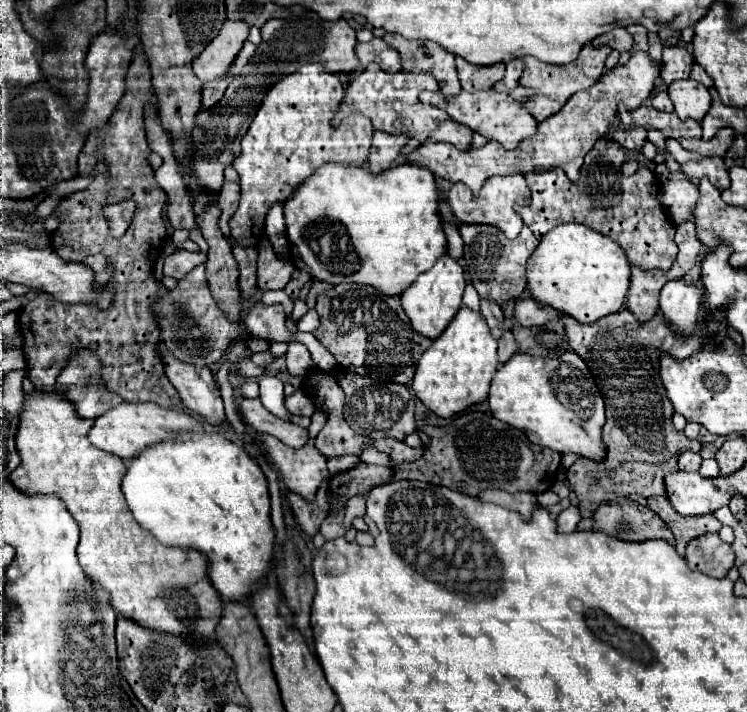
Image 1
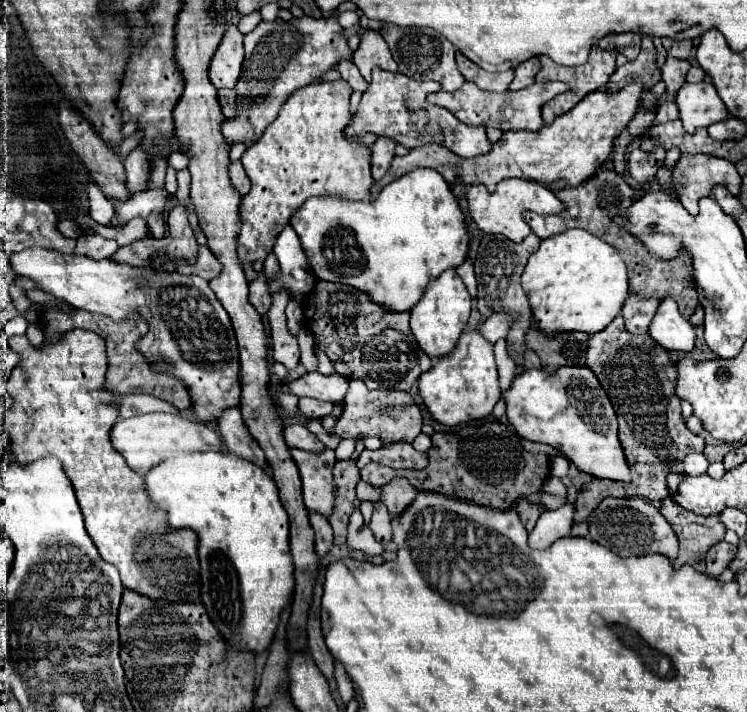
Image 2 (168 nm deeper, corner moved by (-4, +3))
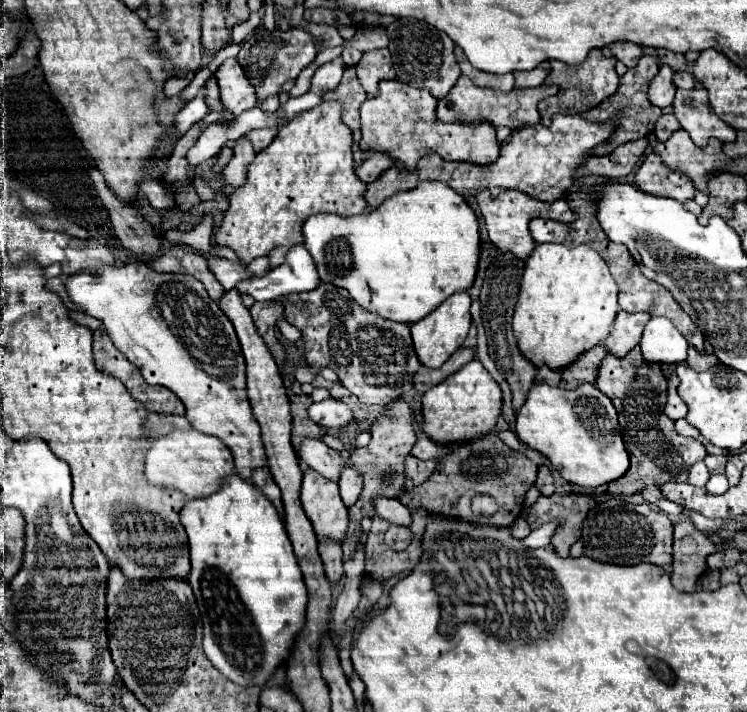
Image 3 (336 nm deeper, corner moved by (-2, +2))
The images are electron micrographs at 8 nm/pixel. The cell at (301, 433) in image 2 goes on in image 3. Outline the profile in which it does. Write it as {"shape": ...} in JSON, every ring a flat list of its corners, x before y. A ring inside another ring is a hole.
{"shape":[[303,438,303,442,299,444,299,458,303,462,307,462,309,468,313,468,315,472,323,474,325,478,329,480,339,480,339,472,341,472,341,466,349,464,349,460,341,460,339,452,329,448,327,444,323,444,321,440,317,438]]}

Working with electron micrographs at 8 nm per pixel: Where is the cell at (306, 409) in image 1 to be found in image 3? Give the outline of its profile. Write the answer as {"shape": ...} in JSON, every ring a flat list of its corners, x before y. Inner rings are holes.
{"shape":[[327,398,323,402,313,402,309,406,309,418,325,428,341,428,351,422,351,408,339,400]]}

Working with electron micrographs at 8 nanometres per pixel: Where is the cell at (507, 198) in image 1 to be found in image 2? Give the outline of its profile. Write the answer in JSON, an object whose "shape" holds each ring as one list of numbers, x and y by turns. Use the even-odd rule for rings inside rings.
{"shape":[[505,179,497,185,495,193,489,193,485,185,473,185,467,193,467,203,469,203,469,213,477,227,485,233,501,233,509,241,521,243,529,233,529,225,523,219,523,211,535,211,535,213,561,213,565,211,565,205,541,183,531,183,525,179]]}

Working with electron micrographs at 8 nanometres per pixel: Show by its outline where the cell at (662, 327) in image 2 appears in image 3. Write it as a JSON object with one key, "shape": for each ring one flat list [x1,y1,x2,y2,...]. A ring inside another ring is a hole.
{"shape":[[653,316,641,338,641,352,647,362,677,364,687,358,687,340,683,334,663,316]]}

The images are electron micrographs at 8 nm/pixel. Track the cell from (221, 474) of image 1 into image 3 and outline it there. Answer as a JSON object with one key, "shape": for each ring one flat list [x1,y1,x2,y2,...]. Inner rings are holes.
{"shape":[[237,474,223,478,219,490,211,496,187,500,179,518,189,536,191,574,187,580,201,612,203,650,209,662,231,682,241,686,263,686,273,670,289,656,293,638,305,622,307,590,285,524,269,498]]}

